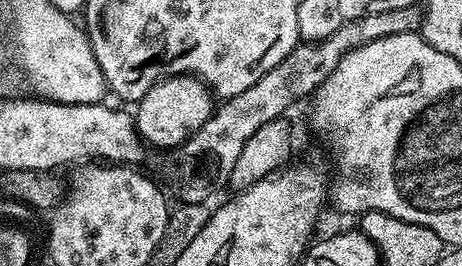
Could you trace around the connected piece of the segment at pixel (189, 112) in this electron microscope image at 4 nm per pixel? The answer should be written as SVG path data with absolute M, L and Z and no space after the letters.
M191 75L167 77L157 83L135 106L136 132L140 140L149 146L175 150L193 137L198 127L202 127L202 123L212 117L213 112L214 94L200 78Z

